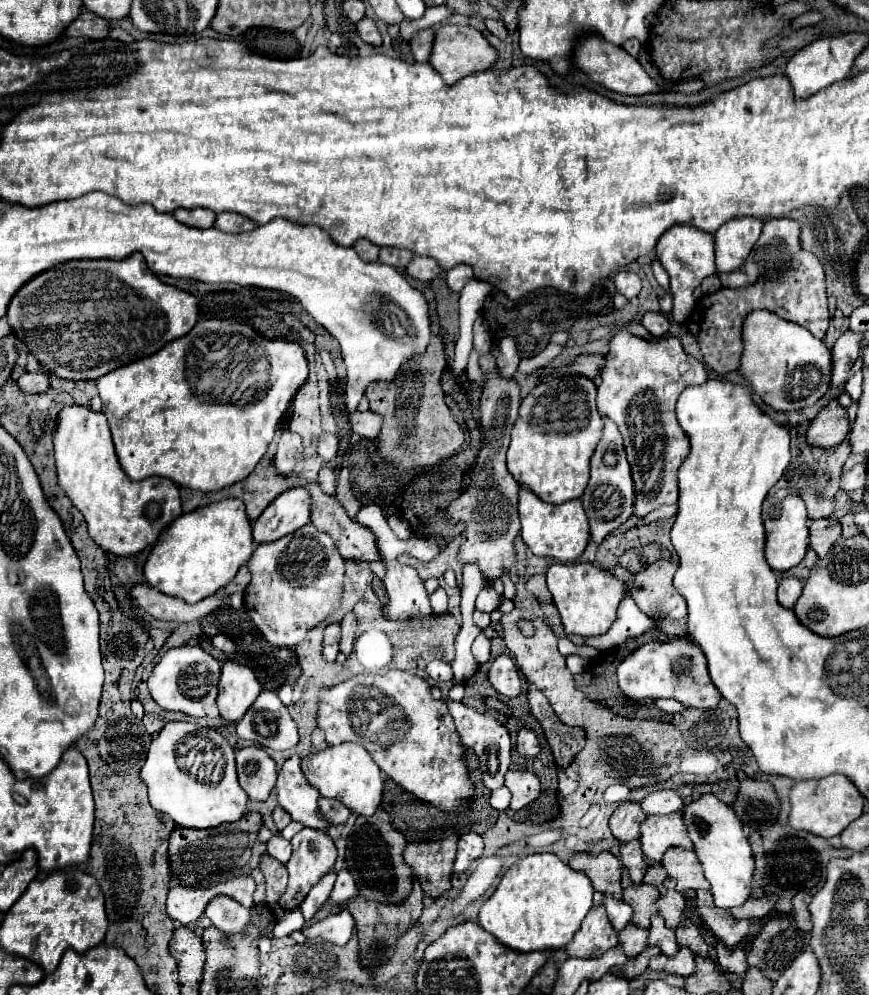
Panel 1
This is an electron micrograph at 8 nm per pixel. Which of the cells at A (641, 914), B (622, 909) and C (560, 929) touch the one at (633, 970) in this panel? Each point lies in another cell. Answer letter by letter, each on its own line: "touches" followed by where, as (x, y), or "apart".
A: apart
B: apart
C: apart

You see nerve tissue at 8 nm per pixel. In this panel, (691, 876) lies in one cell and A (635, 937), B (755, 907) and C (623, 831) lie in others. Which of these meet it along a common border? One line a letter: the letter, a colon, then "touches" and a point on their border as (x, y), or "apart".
A: apart
B: apart
C: apart

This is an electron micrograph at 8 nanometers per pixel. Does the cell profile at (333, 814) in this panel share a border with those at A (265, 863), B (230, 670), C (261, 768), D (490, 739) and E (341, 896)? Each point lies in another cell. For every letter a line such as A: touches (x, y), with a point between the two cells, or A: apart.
A: apart
B: apart
C: apart
D: apart
E: apart

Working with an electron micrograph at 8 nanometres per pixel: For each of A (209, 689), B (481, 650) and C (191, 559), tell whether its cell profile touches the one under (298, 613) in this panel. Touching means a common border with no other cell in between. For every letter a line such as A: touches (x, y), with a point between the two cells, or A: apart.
A: apart
B: apart
C: touches (251, 555)

